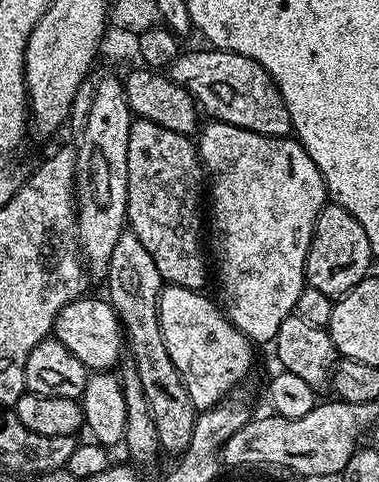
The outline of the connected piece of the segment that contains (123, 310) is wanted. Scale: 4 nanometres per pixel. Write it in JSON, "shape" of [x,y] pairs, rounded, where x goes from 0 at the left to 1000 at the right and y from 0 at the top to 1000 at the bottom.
{"shape":[[[340,475],[327,477],[298,517],[277,585],[288,595],[285,622],[327,685],[340,732],[346,728],[356,745],[351,759],[372,786],[385,832],[393,836],[420,925],[435,940],[441,936],[478,944],[507,911],[520,855],[496,809],[488,807],[475,770],[456,757],[456,745],[435,718],[433,693],[425,691],[420,616],[435,593],[433,579],[398,527]]]}

